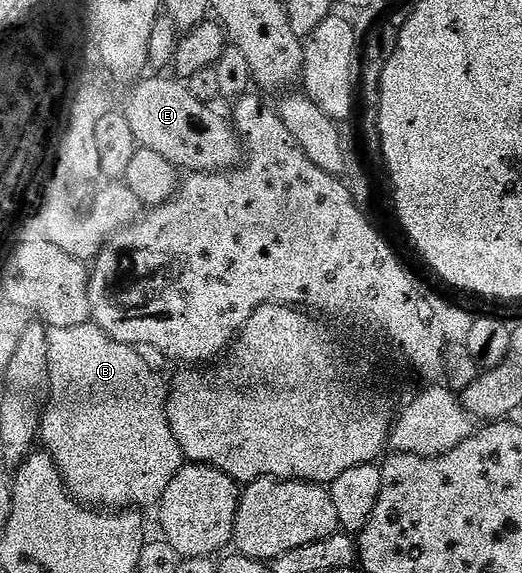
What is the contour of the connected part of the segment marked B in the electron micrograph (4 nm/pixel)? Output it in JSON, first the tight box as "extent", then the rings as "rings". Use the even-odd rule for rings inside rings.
{"extent":[41,323,185,511],"rings":[[[88,323],[83,326],[77,327],[61,327],[60,329],[51,329],[47,334],[47,338],[49,339],[49,375],[51,376],[51,395],[47,399],[47,404],[45,406],[45,412],[41,418],[41,441],[45,444],[46,452],[50,453],[51,458],[55,460],[55,466],[59,469],[59,473],[63,476],[63,481],[67,485],[67,489],[71,492],[72,497],[77,501],[83,502],[84,505],[88,507],[102,507],[107,511],[127,511],[132,507],[143,507],[139,505],[151,505],[151,507],[158,506],[159,501],[165,495],[165,487],[169,487],[169,483],[173,483],[173,479],[179,473],[180,469],[183,468],[185,464],[185,458],[183,452],[181,451],[181,447],[177,443],[177,439],[173,435],[173,431],[169,427],[169,419],[167,418],[167,395],[169,392],[168,386],[163,385],[163,381],[158,377],[157,374],[151,370],[151,365],[146,361],[145,358],[142,357],[140,350],[138,348],[132,347],[130,345],[122,345],[120,341],[114,341],[109,334],[100,329],[98,325],[94,323]]]}

